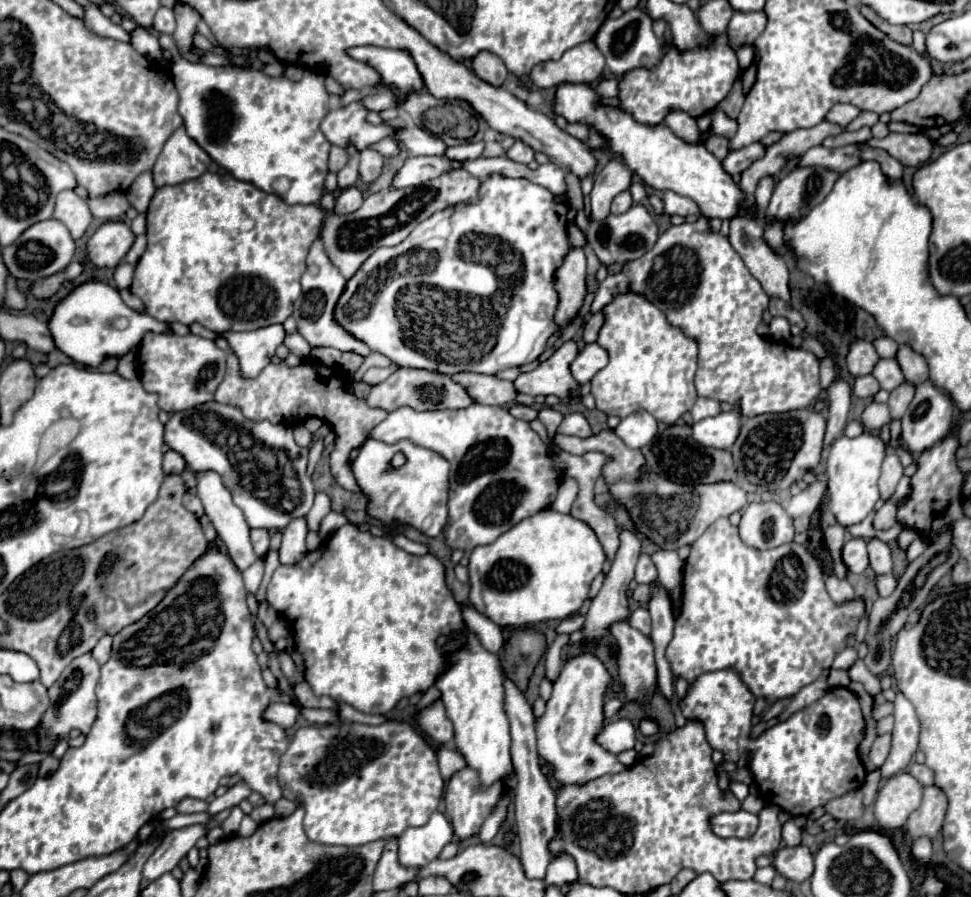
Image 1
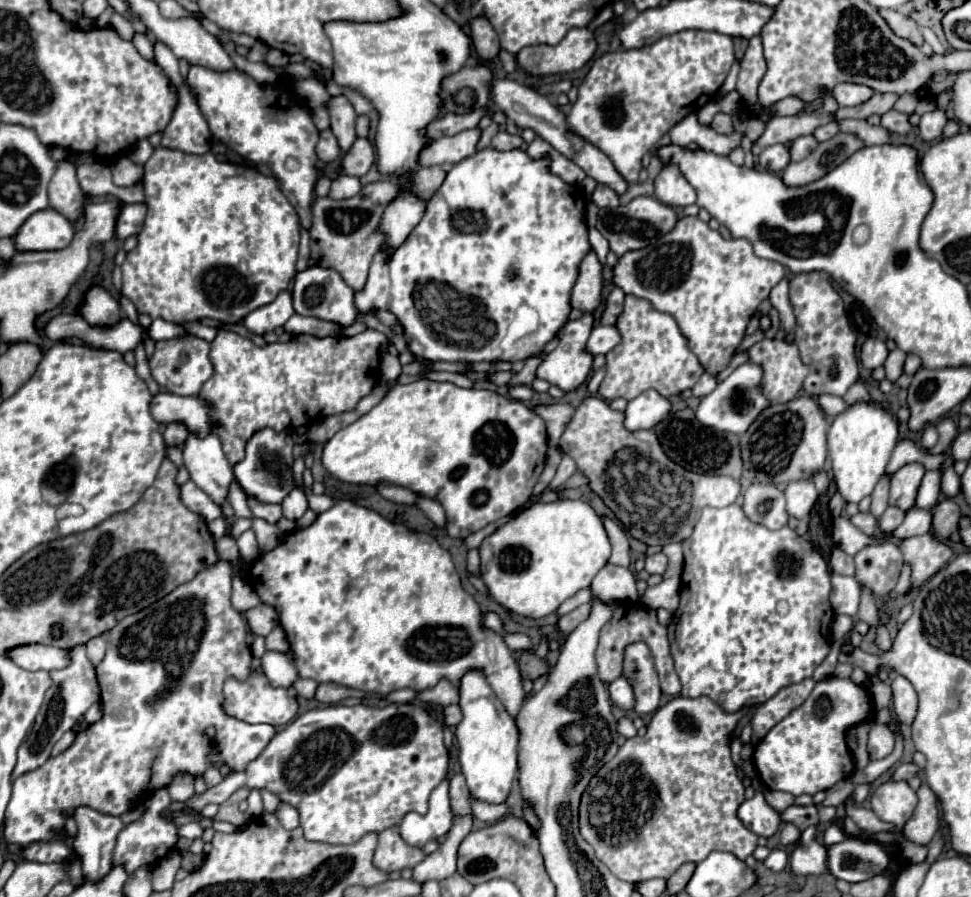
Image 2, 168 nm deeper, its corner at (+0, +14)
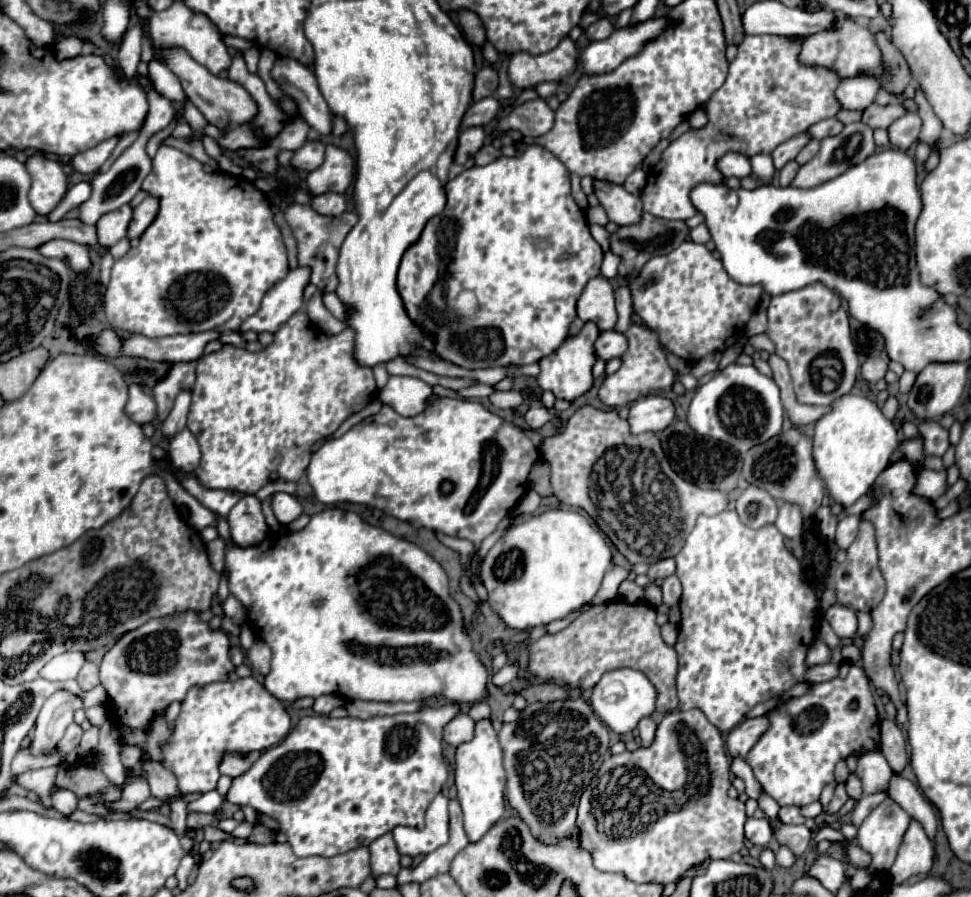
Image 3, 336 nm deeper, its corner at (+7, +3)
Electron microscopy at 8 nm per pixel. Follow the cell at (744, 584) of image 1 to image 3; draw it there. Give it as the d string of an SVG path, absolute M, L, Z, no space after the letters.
M726 509L726 511L718 513L718 515L712 515L712 517L706 517L706 515L698 517L696 527L686 537L686 545L676 555L676 575L678 575L678 579L680 579L682 587L684 587L684 593L682 593L682 599L680 599L682 625L680 625L678 641L676 641L676 647L674 647L676 653L678 653L678 659L680 659L680 667L678 667L678 699L680 699L680 705L678 705L678 709L686 711L686 709L696 707L720 731L730 731L736 723L740 723L744 719L744 715L754 705L758 705L758 703L762 703L766 699L772 699L776 695L782 695L792 685L796 685L796 681L800 683L804 679L804 673L808 669L804 659L806 659L806 651L808 651L810 643L814 641L814 631L816 631L816 623L818 623L816 595L802 581L802 567L800 567L798 559L784 547L784 537L780 535L780 531L774 525L764 525L760 529L752 529L752 527L748 527L748 525L744 525L740 521L736 511L730 511L730 509Z

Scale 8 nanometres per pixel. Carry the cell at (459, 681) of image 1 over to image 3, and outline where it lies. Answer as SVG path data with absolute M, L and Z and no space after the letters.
M490 719L476 723L476 733L470 743L462 743L456 751L456 787L458 801L464 811L464 831L470 843L480 841L484 833L504 815L504 785L506 773L502 767L502 747L492 729Z

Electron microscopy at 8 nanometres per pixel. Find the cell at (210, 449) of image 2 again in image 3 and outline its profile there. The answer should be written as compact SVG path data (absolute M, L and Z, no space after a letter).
M182 429L174 437L170 437L170 459L176 469L188 471L192 475L192 469L200 463L200 447L196 443L196 437L190 433L190 429Z

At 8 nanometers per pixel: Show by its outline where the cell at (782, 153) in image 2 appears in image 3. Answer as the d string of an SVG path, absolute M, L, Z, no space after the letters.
M800 133L800 135L796 135L796 137L784 141L782 145L778 145L778 147L774 149L774 153L772 153L776 171L780 171L788 161L792 161L792 159L800 153L800 149L802 149L810 139L812 139L810 133Z

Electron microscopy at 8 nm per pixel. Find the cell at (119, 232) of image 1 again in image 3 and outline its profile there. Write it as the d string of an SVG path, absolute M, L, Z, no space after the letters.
M148 197L134 209L134 217L132 217L130 227L128 227L128 237L130 239L140 237L148 229L148 225L156 219L158 207L160 207L158 197Z

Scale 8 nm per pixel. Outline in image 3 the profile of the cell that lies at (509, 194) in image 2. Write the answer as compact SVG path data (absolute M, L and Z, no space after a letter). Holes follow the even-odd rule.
M530 145L520 157L498 157L490 165L466 169L456 179L448 181L446 195L448 195L448 203L446 203L444 215L432 217L426 223L420 239L402 257L402 265L400 265L400 271L398 271L398 291L400 291L402 299L404 299L404 305L406 305L406 311L408 311L410 319L416 321L426 333L434 335L434 341L436 341L434 355L436 357L440 357L444 361L450 361L450 363L454 363L458 367L464 367L464 369L502 367L502 365L510 365L510 363L518 367L518 365L528 365L528 363L540 361L542 357L546 357L548 353L552 353L554 349L558 349L560 343L568 337L568 327L576 319L576 301L578 301L580 293L584 291L586 283L590 279L594 279L594 277L600 275L600 263L602 263L602 257L604 257L602 247L590 235L590 227L588 227L584 211L576 205L576 201L572 197L570 171L548 149L544 149L540 145ZM462 289L470 289L478 297L480 311L476 315L476 321L460 319L452 311L452 303L456 299L456 293L462 291Z

